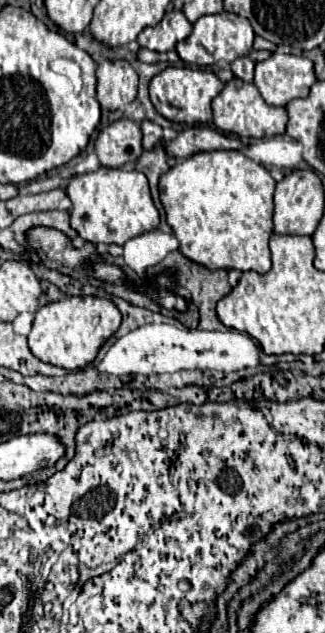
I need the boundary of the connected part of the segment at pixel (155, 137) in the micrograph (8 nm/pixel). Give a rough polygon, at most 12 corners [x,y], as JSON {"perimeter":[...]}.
{"perimeter":[[143,120],[143,148],[151,150],[161,142],[163,130],[151,120]]}

